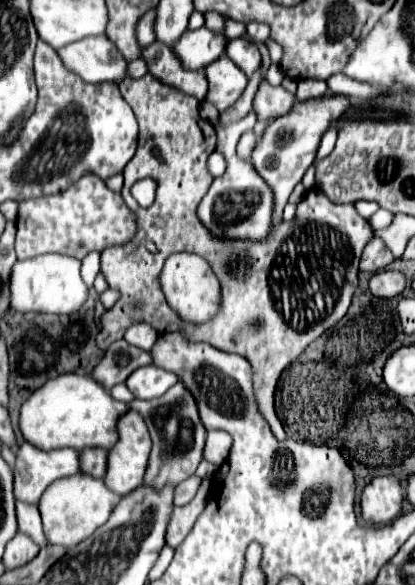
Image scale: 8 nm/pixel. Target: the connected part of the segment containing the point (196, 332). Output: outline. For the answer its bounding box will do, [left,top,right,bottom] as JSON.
[97,74,373,440]

